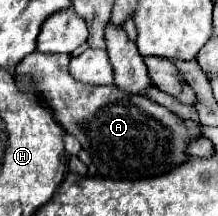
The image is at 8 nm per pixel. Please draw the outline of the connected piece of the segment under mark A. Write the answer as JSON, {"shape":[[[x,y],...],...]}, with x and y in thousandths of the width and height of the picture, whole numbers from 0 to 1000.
{"shape":[[[156,236],[73,310],[73,356],[101,403],[128,403],[147,375],[183,412],[257,560],[376,662],[459,810],[495,829],[688,829],[862,745],[853,681],[927,634],[908,560],[835,551],[716,468],[569,431],[523,394],[367,384],[312,338],[312,282],[321,255],[303,245]]]}

